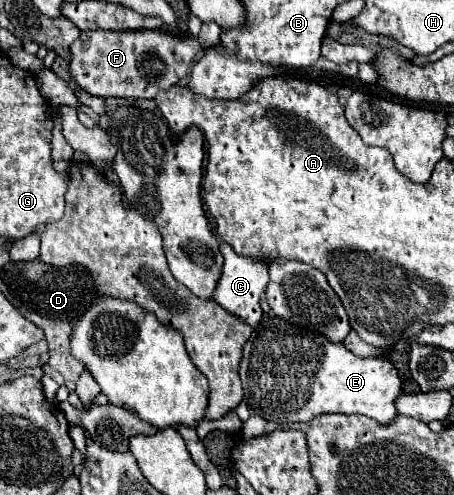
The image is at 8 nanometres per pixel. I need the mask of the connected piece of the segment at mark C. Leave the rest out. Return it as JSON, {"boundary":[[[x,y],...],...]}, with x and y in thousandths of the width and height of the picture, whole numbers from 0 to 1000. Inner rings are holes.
{"boundary":[[[485,491],[485,507],[493,519],[493,539],[489,539],[489,556],[480,564],[480,576],[471,584],[467,604],[480,608],[480,616],[489,624],[498,624],[507,636],[533,644],[542,657],[568,661],[568,653],[577,644],[577,624],[573,624],[568,608],[590,576],[590,535],[573,523],[559,523],[559,519],[520,515],[515,503],[502,499],[498,491]]]}

